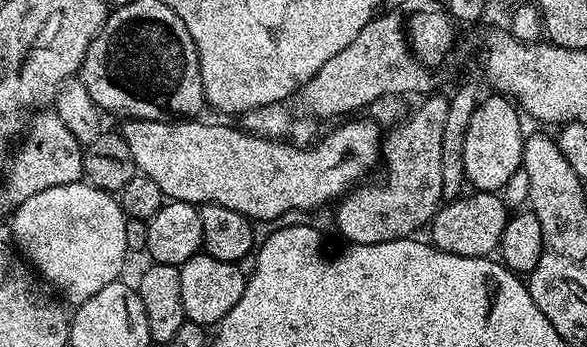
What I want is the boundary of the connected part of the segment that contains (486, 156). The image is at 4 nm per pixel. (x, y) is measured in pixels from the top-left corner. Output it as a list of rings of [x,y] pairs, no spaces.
[[[491,94],[479,101],[466,126],[466,146],[462,146],[465,181],[477,192],[499,193],[512,179],[517,179],[524,163],[526,129],[520,121],[522,112],[509,97]]]

